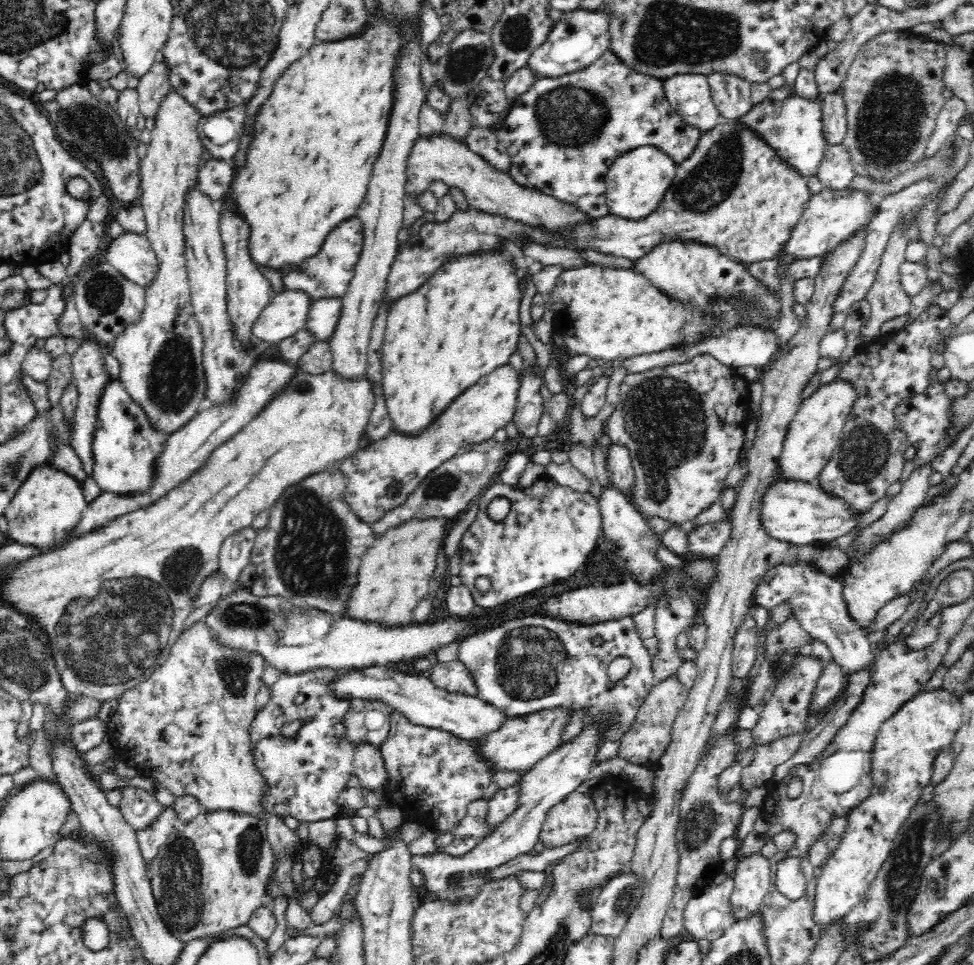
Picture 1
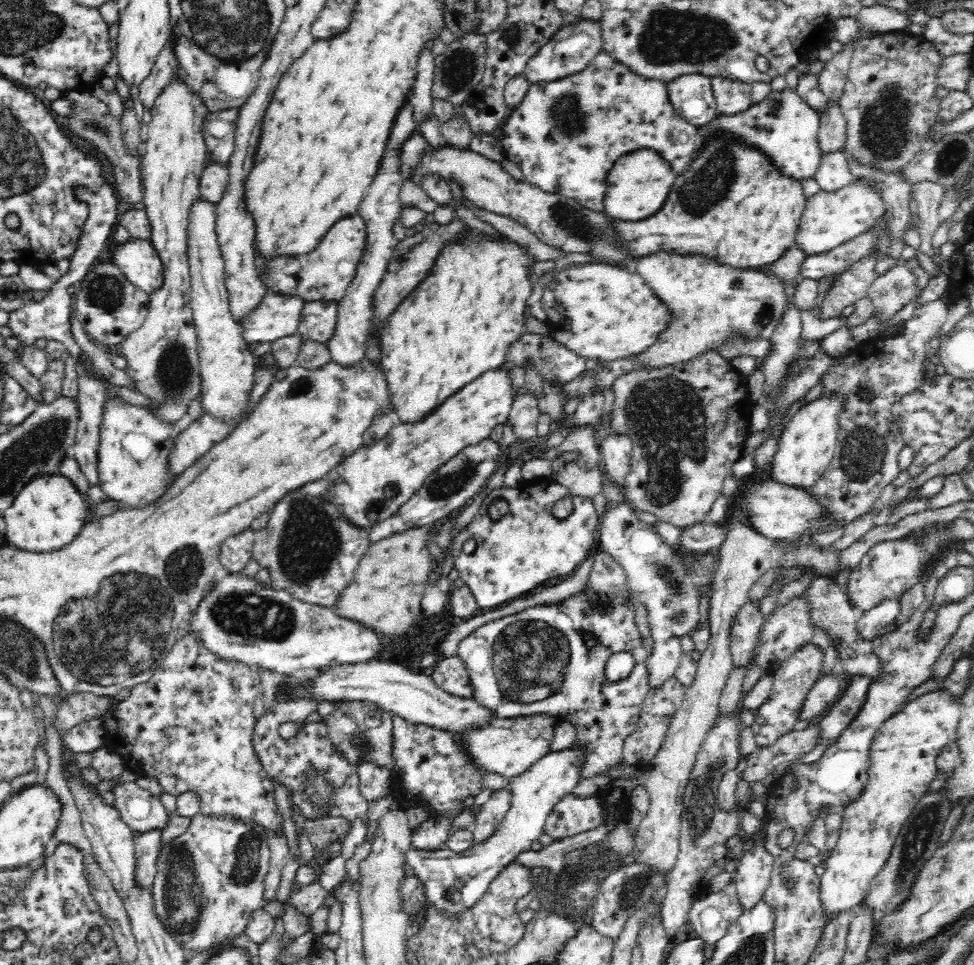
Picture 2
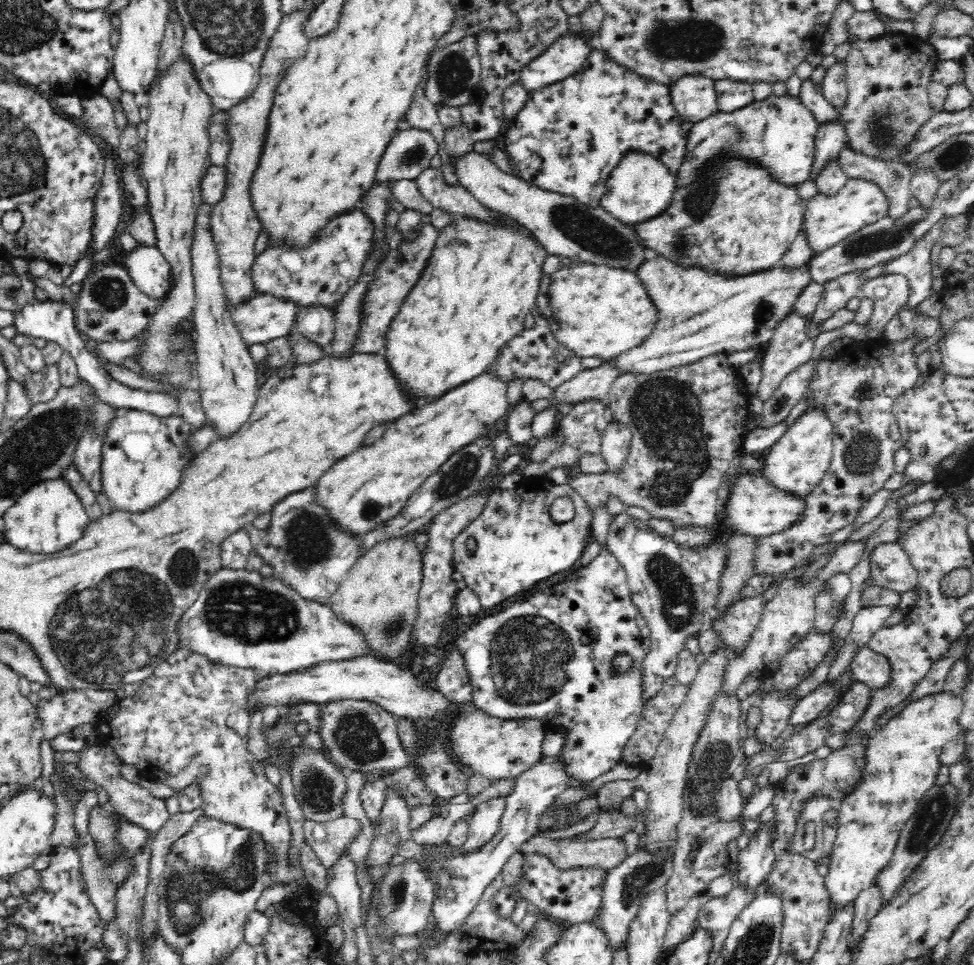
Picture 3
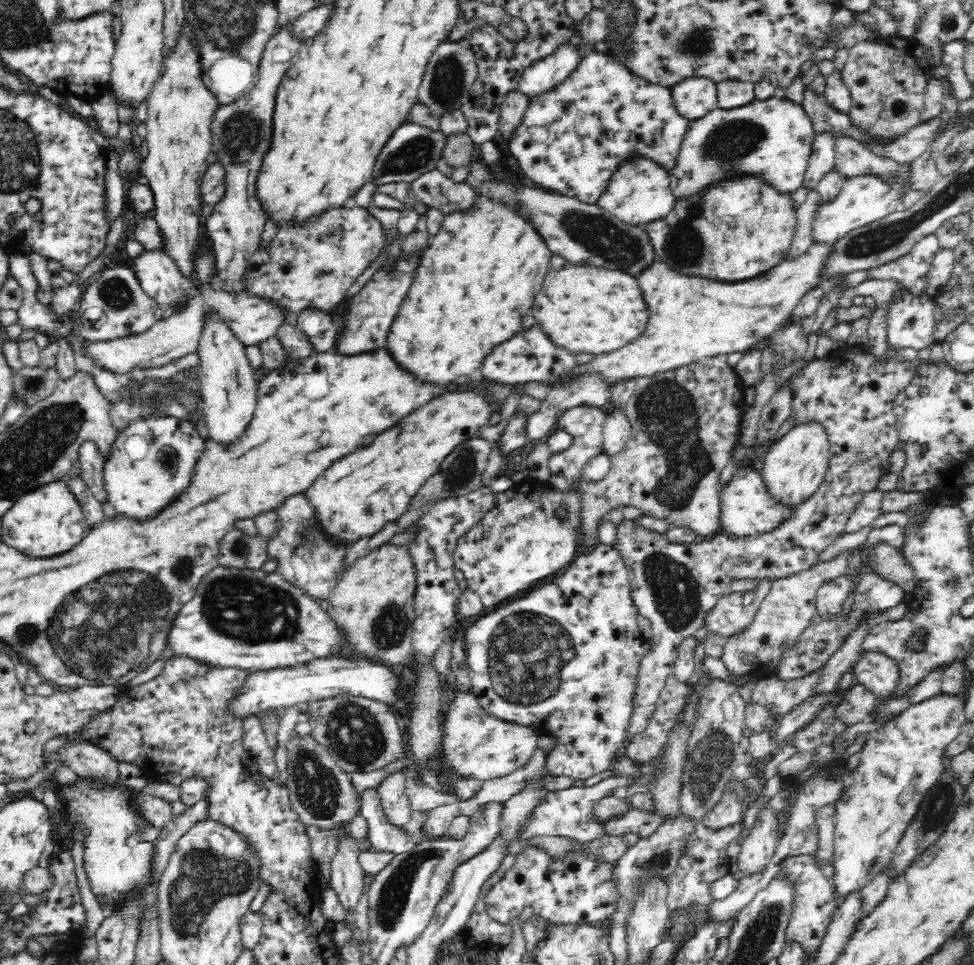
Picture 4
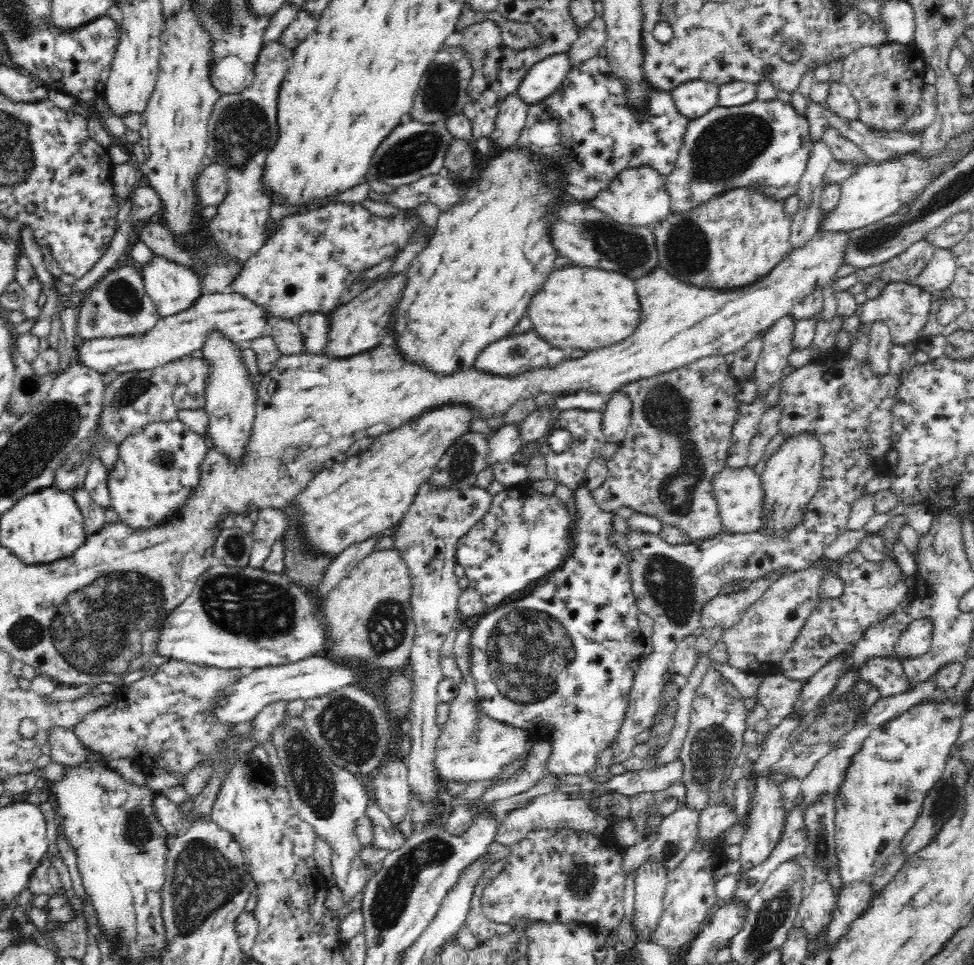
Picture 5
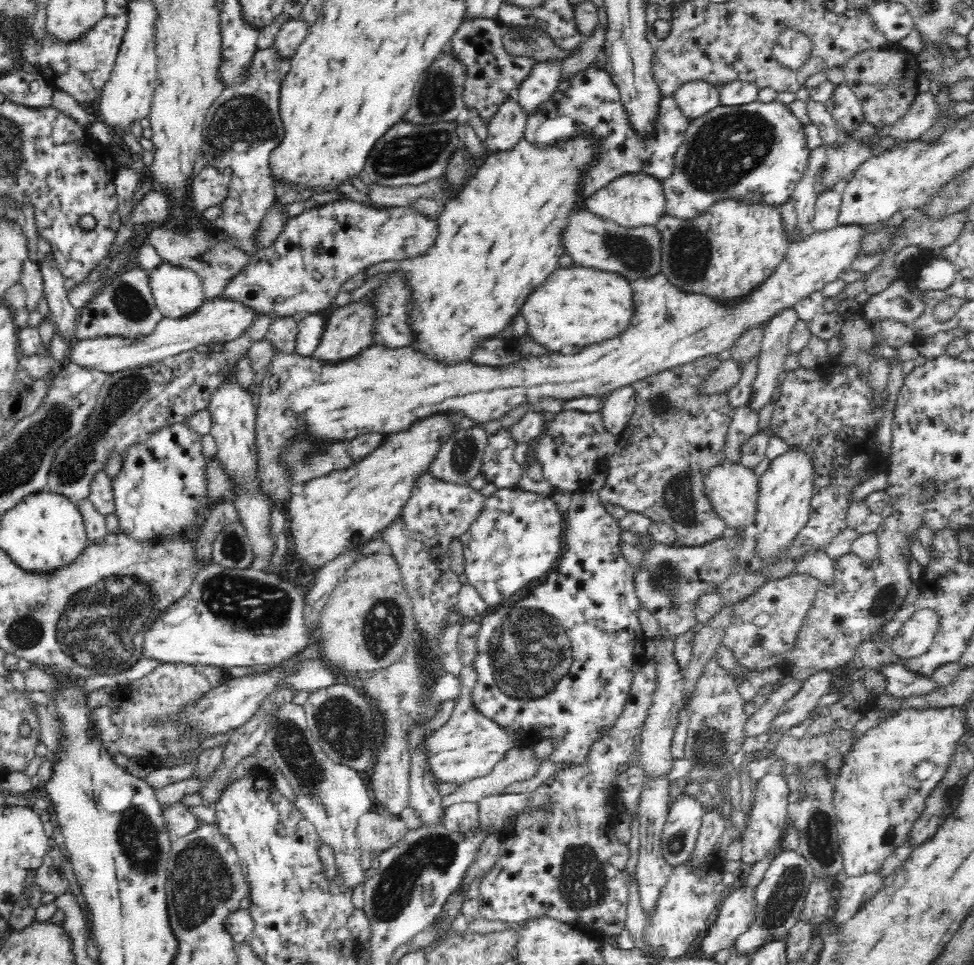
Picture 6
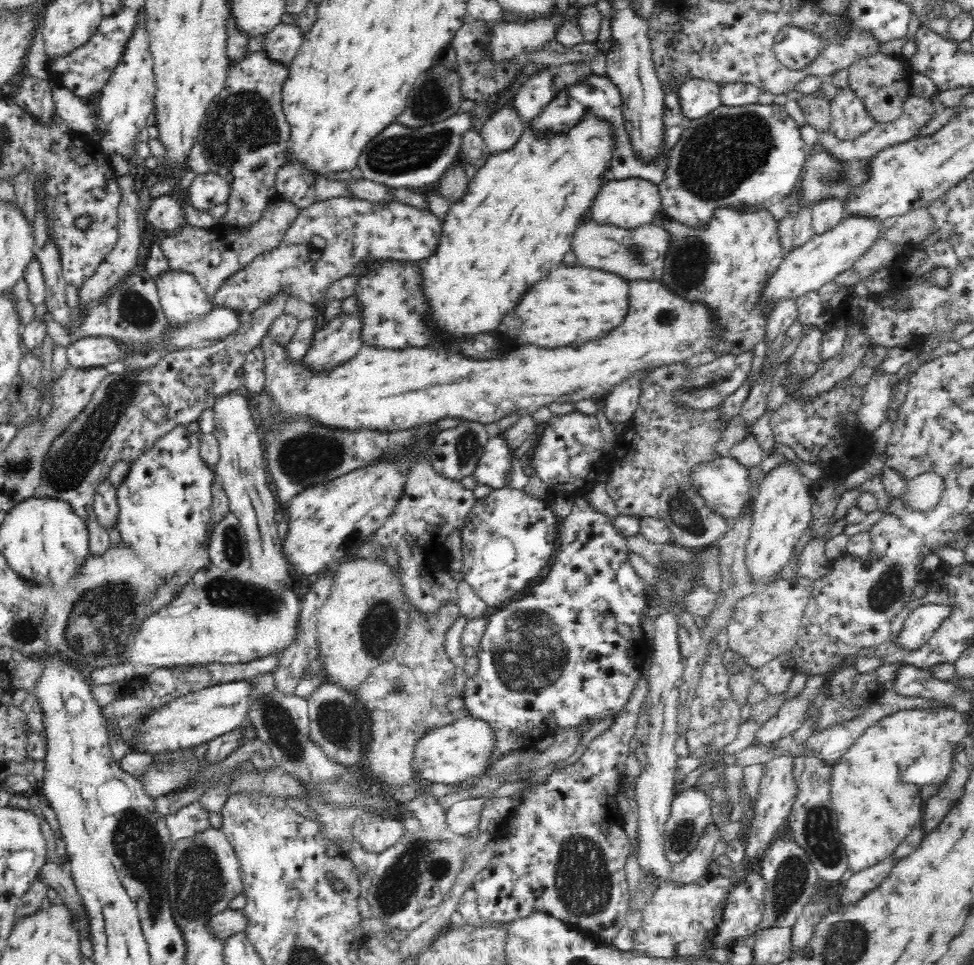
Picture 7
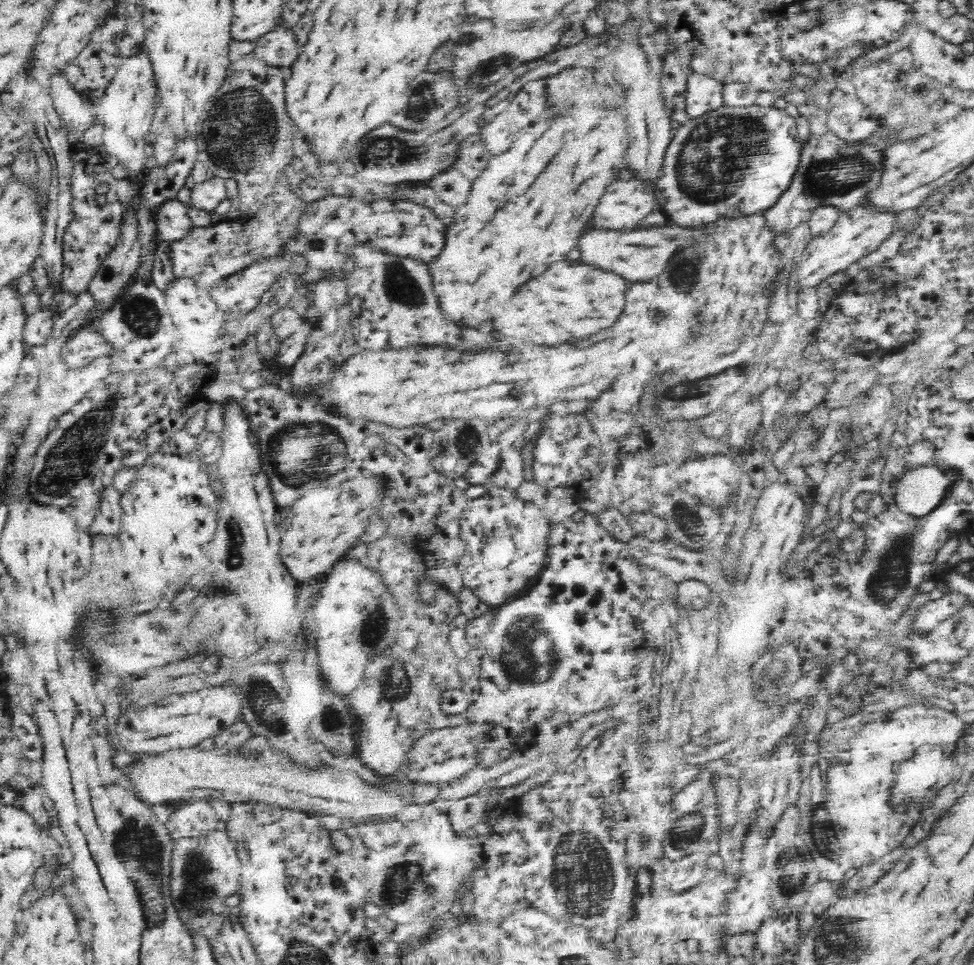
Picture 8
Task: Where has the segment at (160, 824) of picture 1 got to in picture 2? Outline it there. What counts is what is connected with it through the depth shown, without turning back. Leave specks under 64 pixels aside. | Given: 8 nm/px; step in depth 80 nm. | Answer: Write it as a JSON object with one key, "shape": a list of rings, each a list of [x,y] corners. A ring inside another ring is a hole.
{"shape":[[[160,831],[138,833],[133,844],[135,858],[133,881],[135,886],[148,892],[151,892],[157,874],[156,862],[160,852]]]}

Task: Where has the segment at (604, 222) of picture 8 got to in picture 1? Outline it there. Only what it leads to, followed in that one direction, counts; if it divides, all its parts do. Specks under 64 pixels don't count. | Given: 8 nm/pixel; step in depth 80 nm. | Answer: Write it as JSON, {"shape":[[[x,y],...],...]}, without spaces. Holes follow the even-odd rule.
{"shape":[[[640,146],[623,153],[606,174],[606,205],[611,216],[627,220],[641,220],[652,215],[668,198],[668,188],[676,176],[677,164],[658,148]]]}

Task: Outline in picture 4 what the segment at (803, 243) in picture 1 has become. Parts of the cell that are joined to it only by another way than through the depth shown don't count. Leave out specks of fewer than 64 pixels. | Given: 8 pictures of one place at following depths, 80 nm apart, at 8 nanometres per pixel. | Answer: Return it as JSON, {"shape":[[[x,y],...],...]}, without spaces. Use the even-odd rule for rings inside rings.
{"shape":[[[864,173],[845,178],[840,194],[832,203],[820,201],[816,210],[814,241],[838,242],[852,230],[876,223],[902,209],[902,198],[913,190],[912,177],[896,173],[891,180],[880,173]]]}

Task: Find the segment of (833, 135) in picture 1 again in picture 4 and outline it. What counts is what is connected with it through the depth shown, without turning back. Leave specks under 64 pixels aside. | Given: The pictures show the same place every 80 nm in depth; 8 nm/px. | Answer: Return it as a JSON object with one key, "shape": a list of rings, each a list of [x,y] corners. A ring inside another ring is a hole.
{"shape":[[[834,131],[815,134],[812,152],[803,174],[802,188],[815,190],[820,180],[835,168],[833,134]]]}

